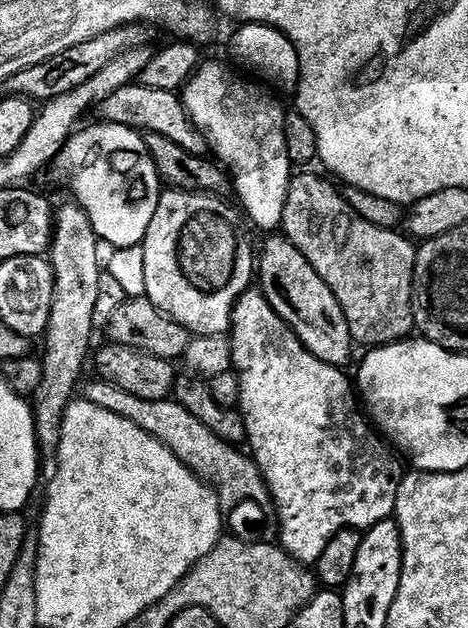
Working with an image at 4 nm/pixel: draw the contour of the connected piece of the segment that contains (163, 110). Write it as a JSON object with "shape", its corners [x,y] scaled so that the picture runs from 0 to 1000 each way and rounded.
{"shape":[[[280,134],[265,140],[248,140],[229,156],[216,158],[220,196],[237,201],[271,201],[278,207],[359,217],[385,236],[402,236],[402,242],[429,245],[436,239],[436,220],[425,213],[397,183],[382,151],[370,143],[316,140],[301,134]]]}

